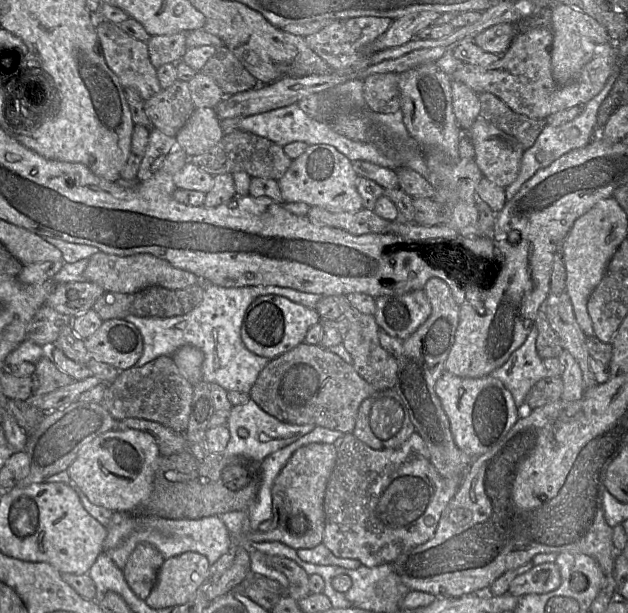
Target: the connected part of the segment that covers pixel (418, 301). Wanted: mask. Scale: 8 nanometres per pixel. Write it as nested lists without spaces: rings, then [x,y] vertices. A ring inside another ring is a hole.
[[[423,290],[402,295],[375,298],[374,319],[379,331],[402,341],[423,324],[431,313],[431,304]]]

